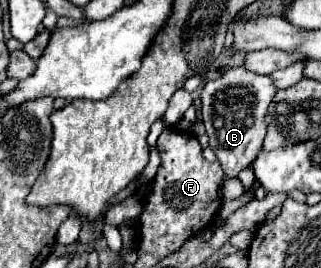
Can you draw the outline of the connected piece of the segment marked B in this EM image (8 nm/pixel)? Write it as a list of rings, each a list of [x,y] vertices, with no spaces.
[[[231,68],[221,78],[207,82],[201,92],[201,114],[209,136],[209,146],[215,150],[227,178],[235,178],[243,168],[251,166],[265,138],[265,114],[275,96],[271,76]]]

